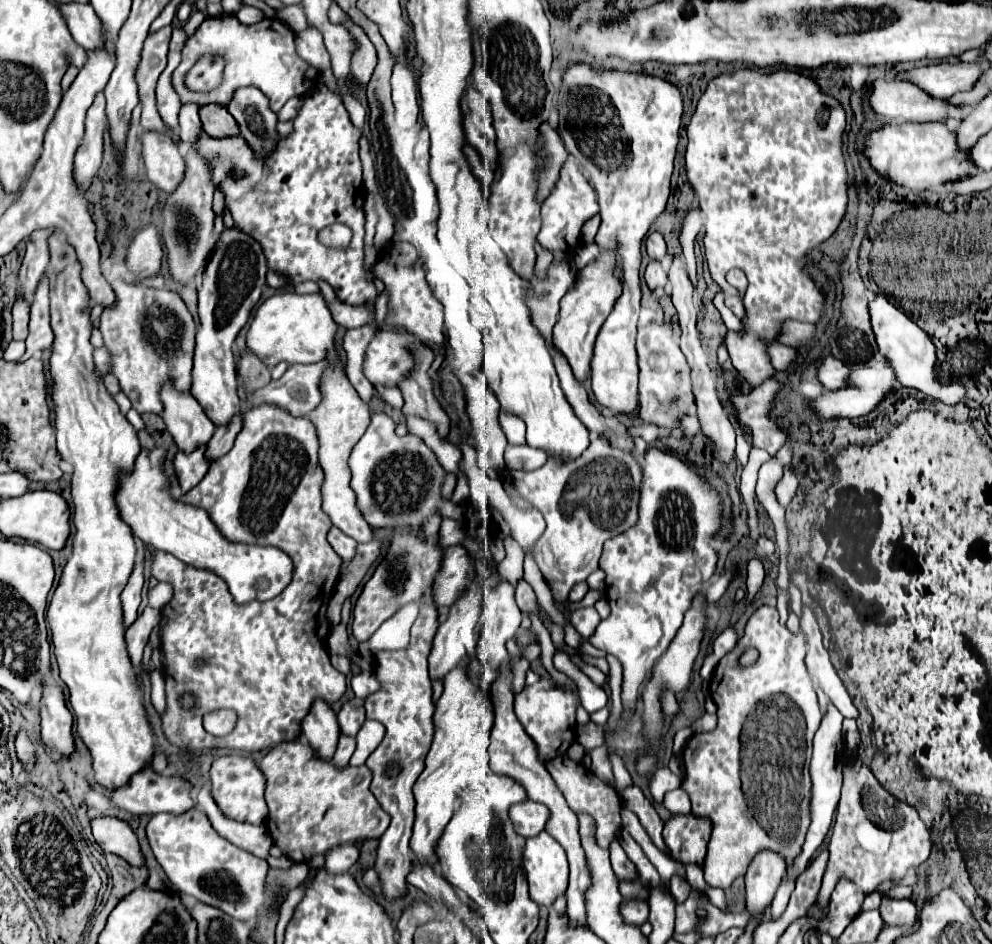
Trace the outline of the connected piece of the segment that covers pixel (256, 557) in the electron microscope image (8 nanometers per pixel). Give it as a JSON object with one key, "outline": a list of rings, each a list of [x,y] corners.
{"outline":[[[141,450],[141,454],[137,456],[133,472],[121,478],[121,484],[117,488],[117,506],[123,520],[131,526],[133,534],[145,542],[147,548],[171,552],[185,564],[191,564],[195,568],[209,568],[215,574],[221,574],[237,604],[271,600],[279,596],[291,582],[293,564],[283,550],[277,550],[273,546],[263,548],[233,544],[227,538],[221,538],[205,510],[181,504],[169,494],[169,484],[161,466],[151,466],[147,450]]]}

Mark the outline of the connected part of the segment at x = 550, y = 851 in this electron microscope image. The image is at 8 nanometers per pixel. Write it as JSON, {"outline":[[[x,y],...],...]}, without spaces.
{"outline":[[[547,832],[527,838],[523,850],[523,868],[527,872],[529,894],[541,906],[551,906],[553,898],[565,894],[569,864],[565,850]]]}

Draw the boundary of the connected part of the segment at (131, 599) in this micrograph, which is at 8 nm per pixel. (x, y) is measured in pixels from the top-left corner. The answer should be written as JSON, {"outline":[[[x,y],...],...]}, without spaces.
{"outline":[[[143,562],[135,566],[123,594],[121,594],[121,608],[123,608],[123,624],[129,628],[137,620],[137,608],[141,602],[141,588],[143,588]]]}

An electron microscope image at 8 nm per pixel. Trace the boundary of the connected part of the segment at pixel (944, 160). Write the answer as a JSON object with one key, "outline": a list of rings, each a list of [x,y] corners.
{"outline":[[[943,122],[925,124],[885,124],[879,130],[867,132],[863,154],[869,158],[877,174],[887,176],[897,186],[909,190],[925,190],[941,186],[943,182],[957,180],[969,174],[973,164],[955,144],[955,132]]]}

